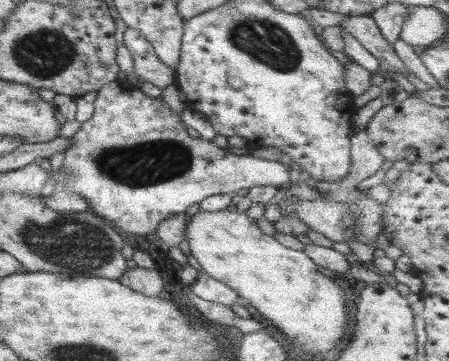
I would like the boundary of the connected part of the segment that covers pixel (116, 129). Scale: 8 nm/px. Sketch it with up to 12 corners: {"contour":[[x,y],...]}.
{"contour":[[134,83],[98,90],[62,186],[153,238],[210,195],[290,183],[188,135]]}

